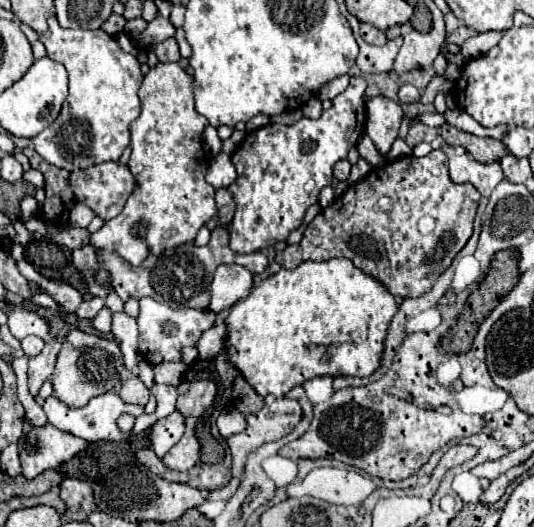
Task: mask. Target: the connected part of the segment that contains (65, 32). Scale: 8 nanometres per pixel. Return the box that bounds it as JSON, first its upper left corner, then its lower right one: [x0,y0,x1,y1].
[33,17,143,171]

